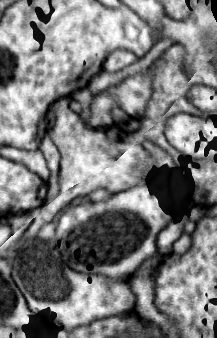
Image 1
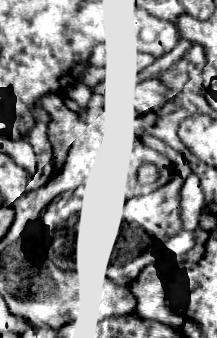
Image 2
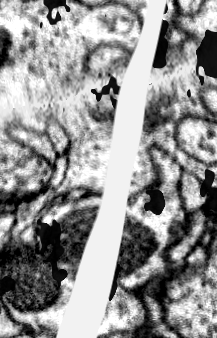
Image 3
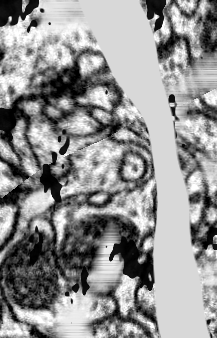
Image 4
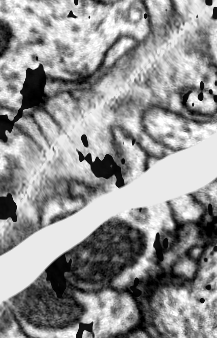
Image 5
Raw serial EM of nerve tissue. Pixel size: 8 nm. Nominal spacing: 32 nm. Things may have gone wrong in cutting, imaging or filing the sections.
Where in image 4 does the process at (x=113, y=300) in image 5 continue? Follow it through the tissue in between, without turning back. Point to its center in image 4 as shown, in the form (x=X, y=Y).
(x=38, y=294)

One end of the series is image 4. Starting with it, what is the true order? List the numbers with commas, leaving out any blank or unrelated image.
4, 2, 1, 3, 5

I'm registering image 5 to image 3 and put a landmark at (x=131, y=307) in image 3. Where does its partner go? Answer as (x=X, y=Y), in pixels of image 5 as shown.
(x=125, y=308)

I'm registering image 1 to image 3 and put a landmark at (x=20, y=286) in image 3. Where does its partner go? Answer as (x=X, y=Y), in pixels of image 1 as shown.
(x=36, y=278)

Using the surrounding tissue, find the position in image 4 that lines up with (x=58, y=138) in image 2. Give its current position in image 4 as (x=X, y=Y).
(x=39, y=141)

